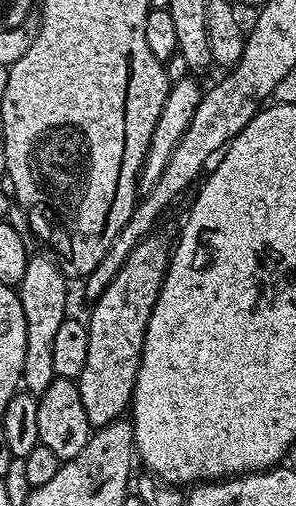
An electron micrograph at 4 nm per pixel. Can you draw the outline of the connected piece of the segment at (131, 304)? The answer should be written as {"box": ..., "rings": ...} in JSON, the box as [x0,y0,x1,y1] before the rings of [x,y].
{"box":[77,232,169,428],"rings":[[[152,232],[137,244],[137,248],[133,248],[133,252],[129,252],[129,260],[121,272],[117,272],[113,284],[105,288],[101,297],[94,299],[92,306],[95,307],[87,322],[89,352],[85,359],[85,372],[81,372],[77,380],[82,407],[92,428],[120,421],[131,405],[149,316],[153,304],[157,304],[169,261],[169,242],[167,246],[166,236],[159,233]]]}

